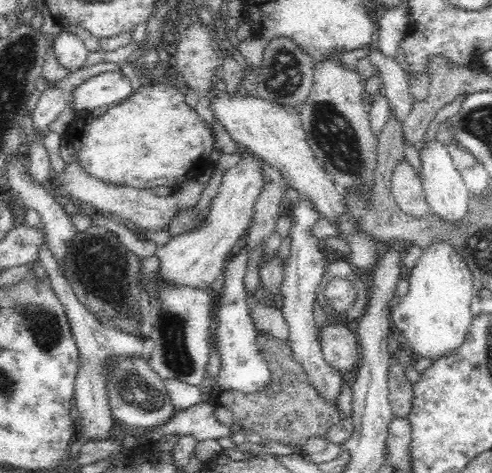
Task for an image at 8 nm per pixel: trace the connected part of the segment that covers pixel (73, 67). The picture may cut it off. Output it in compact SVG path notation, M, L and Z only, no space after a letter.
M63 30L53 41L52 48L60 65L69 69L70 73L82 69L90 53L90 49L85 46L80 36Z

